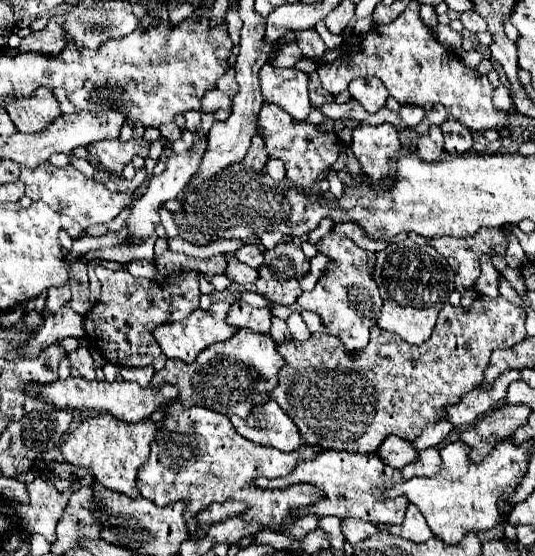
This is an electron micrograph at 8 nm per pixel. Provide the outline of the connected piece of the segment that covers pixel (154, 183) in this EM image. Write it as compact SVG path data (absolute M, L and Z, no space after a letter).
M199 141L197 147L195 147L191 153L171 155L169 161L167 161L167 169L165 169L161 175L157 175L157 177L153 177L153 179L149 181L149 187L147 187L145 195L139 199L137 205L131 207L129 219L127 219L127 223L123 225L123 227L131 233L131 237L125 241L125 245L133 245L133 243L139 243L139 241L145 241L151 233L155 233L155 227L161 223L161 219L159 219L159 209L163 207L163 203L175 199L175 197L181 193L181 189L185 187L185 183L189 181L189 177L193 175L193 171L197 171L197 167L199 167L199 163L201 163L201 153L205 153L205 147L207 147L207 145Z

